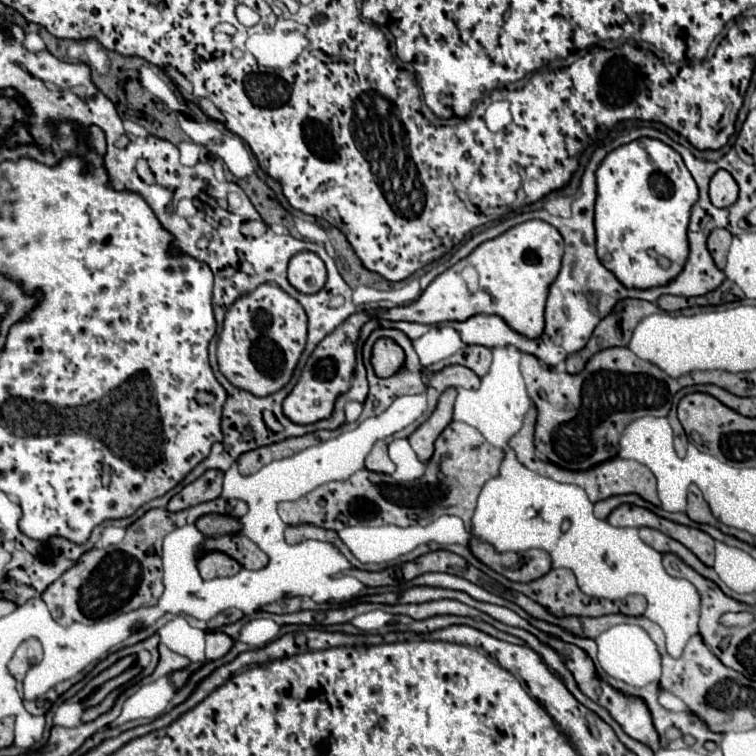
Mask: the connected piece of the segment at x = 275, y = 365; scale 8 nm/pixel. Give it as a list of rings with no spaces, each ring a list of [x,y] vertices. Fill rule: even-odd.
[[[264,283],[256,291],[240,297],[226,313],[224,329],[218,337],[217,361],[222,375],[238,389],[248,391],[256,397],[268,397],[288,385],[292,371],[306,345],[306,313],[296,299],[284,293],[278,285]]]

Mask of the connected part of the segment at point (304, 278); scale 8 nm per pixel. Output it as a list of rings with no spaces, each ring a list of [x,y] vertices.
[[[302,251],[290,259],[288,281],[300,293],[318,293],[326,283],[326,267],[318,255]]]

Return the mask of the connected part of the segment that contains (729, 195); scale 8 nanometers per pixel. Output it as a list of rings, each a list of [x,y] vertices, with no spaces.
[[[720,169],[710,181],[710,201],[716,207],[724,209],[724,207],[734,205],[736,199],[738,199],[738,185],[734,177],[728,171]]]

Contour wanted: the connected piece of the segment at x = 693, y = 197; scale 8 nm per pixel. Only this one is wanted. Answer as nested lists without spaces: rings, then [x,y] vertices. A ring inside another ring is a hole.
[[[638,139],[606,155],[596,171],[596,185],[598,199],[595,202],[594,225],[598,259],[602,265],[628,289],[652,289],[674,281],[688,259],[686,231],[690,211],[698,201],[696,181],[686,169],[682,157],[662,141]]]

